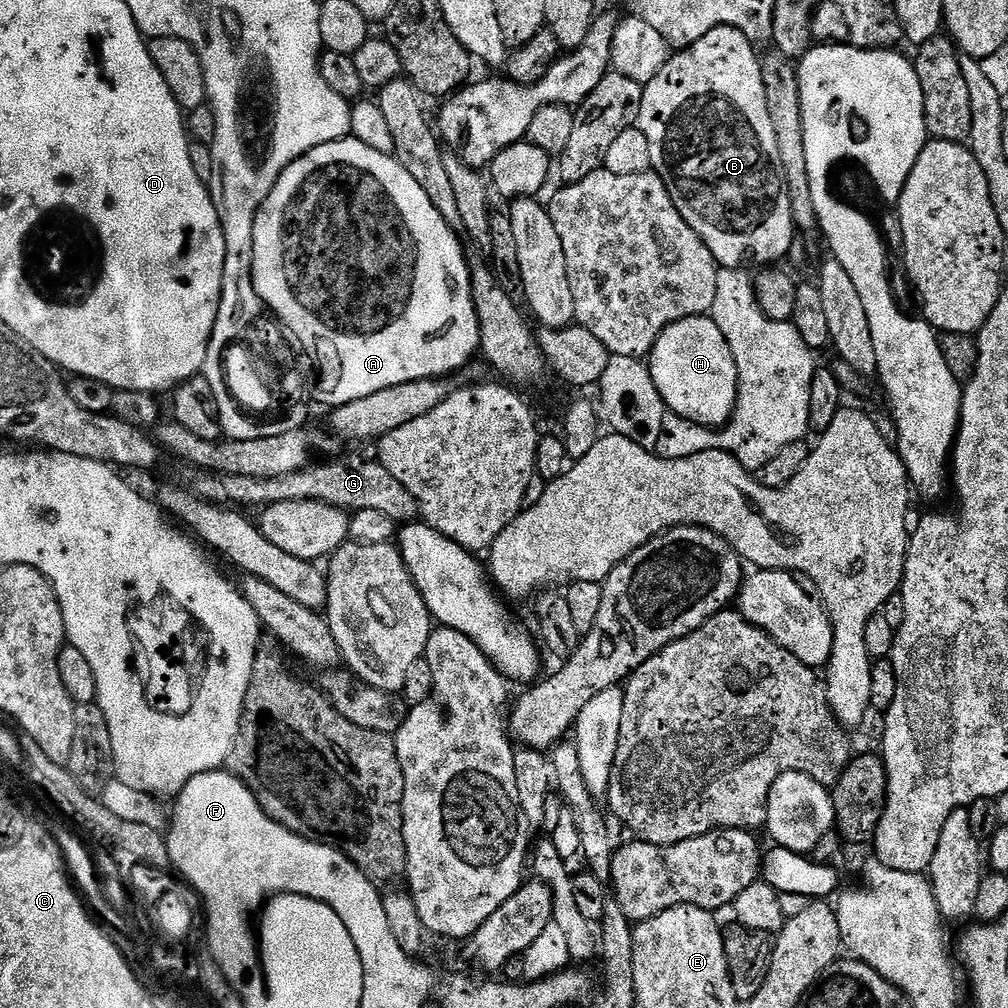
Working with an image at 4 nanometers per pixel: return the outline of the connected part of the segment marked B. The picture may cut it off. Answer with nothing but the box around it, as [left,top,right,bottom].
[638,25,794,268]

